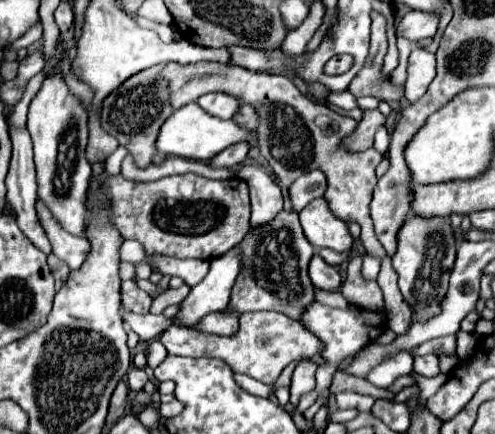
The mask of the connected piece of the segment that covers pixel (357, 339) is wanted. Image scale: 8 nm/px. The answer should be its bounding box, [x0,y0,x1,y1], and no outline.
[299,301,387,393]

